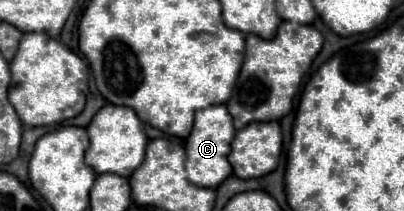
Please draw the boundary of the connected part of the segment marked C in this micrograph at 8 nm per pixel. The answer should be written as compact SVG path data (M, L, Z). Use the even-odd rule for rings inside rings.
M224 104L208 106L196 112L194 128L190 136L186 138L186 178L188 182L196 186L204 186L204 188L218 188L220 182L224 182L232 174L228 154L230 154L230 142L234 134L236 130L232 126L232 118Z

